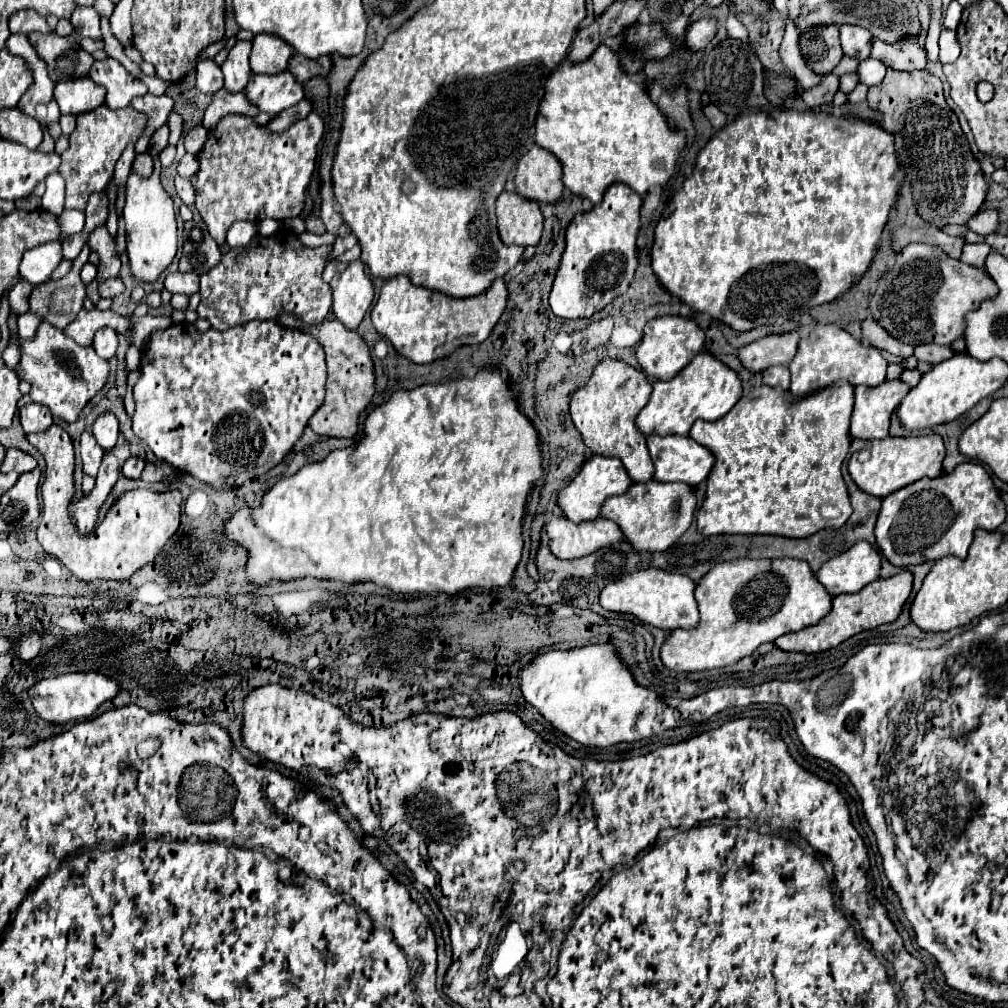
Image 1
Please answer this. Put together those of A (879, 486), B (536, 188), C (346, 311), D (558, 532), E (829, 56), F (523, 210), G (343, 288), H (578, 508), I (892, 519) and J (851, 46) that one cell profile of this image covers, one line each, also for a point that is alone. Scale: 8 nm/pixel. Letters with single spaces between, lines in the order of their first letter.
A
B
C G
D
E
F
H
I
J

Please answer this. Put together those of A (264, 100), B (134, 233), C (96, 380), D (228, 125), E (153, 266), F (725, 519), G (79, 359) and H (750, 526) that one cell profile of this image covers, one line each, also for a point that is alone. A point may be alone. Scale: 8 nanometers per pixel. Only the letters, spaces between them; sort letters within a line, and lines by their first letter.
A
B E
C G
D
F H

